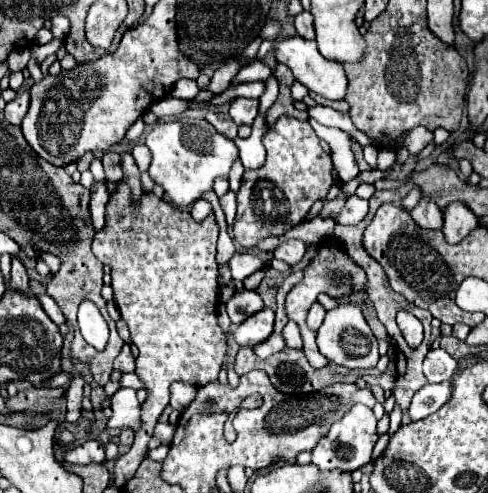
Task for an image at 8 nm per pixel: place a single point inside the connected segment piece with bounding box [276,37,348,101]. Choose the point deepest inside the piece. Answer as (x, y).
(326, 78)

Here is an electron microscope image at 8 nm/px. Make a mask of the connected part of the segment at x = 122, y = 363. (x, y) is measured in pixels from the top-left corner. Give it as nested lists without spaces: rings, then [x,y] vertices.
[[[124,345],[120,355],[114,359],[114,369],[120,373],[132,373],[134,371],[134,357],[130,353],[130,345]]]

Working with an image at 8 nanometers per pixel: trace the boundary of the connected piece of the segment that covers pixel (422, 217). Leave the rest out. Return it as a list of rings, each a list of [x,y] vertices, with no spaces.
[[[422,197],[418,205],[410,211],[414,221],[418,221],[420,227],[426,229],[440,229],[442,227],[442,211],[438,209],[436,201],[432,197]]]

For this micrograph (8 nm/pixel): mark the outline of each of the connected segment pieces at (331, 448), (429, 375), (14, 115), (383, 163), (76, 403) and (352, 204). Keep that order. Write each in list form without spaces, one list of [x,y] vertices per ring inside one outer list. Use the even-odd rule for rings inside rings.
[[[354,405],[340,421],[336,421],[328,435],[318,441],[318,445],[312,449],[312,463],[320,471],[330,471],[330,469],[340,469],[340,471],[356,471],[370,463],[372,459],[372,449],[378,441],[378,431],[376,431],[378,419],[374,417],[374,411],[366,405]]]
[[[430,349],[423,362],[423,372],[428,383],[448,381],[454,369],[456,359],[452,359],[444,349]]]
[[[24,91],[24,93],[18,93],[14,101],[10,101],[4,109],[4,117],[8,123],[12,125],[20,125],[20,121],[24,119],[24,115],[28,113],[28,105],[30,105],[30,93]]]
[[[382,149],[379,151],[377,157],[377,168],[379,170],[386,170],[392,167],[396,162],[396,153],[388,149]]]
[[[75,376],[68,388],[67,392],[67,412],[66,412],[66,421],[70,423],[75,423],[82,415],[80,407],[82,407],[83,399],[83,388],[84,388],[84,379],[82,376]]]
[[[352,195],[346,201],[346,205],[340,211],[340,215],[336,217],[336,223],[340,223],[340,225],[356,225],[366,217],[366,213],[368,213],[368,201]]]

